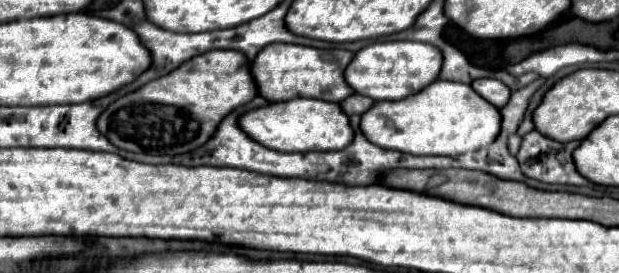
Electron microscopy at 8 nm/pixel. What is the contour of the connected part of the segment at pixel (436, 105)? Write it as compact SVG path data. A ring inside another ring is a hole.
M437 79L425 91L401 101L377 101L363 117L361 131L371 143L411 155L457 157L491 145L501 133L501 111L481 99L471 85Z

